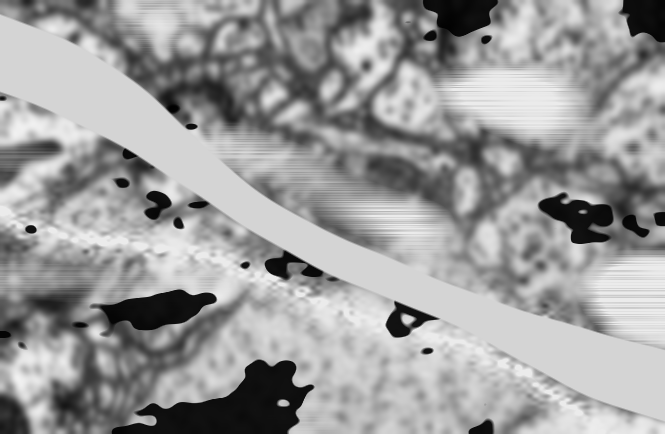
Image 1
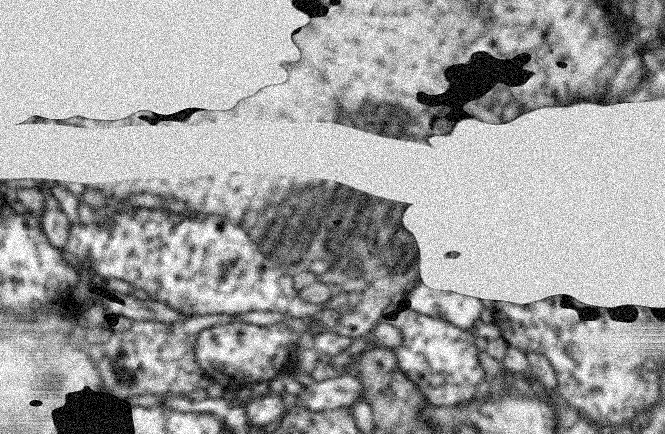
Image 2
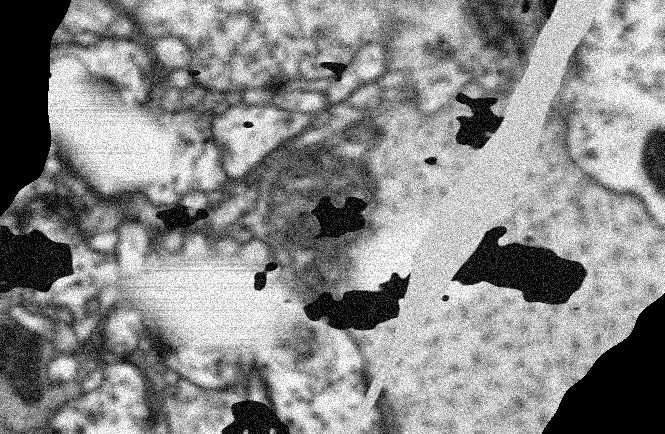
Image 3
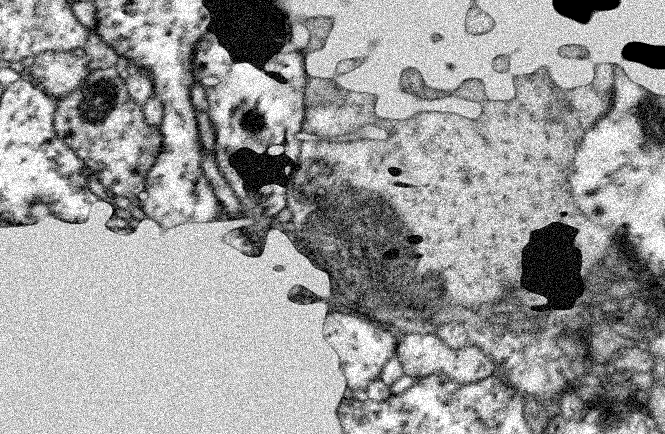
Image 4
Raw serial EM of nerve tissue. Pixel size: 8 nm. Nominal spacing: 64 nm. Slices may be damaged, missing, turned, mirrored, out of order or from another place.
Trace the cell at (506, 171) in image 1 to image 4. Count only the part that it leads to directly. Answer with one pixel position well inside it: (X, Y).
(419, 354)

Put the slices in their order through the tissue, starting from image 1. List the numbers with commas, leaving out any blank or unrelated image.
1, 2, 3, 4

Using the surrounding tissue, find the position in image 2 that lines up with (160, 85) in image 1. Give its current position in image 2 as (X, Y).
(225, 396)

